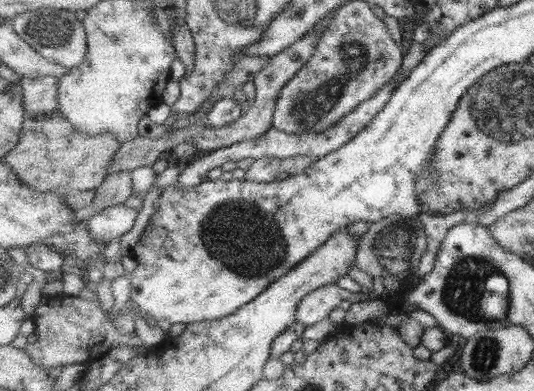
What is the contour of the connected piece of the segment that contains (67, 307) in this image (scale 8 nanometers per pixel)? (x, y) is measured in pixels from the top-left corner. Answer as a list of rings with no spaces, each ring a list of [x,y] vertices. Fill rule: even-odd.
[[[47,295],[35,310],[32,320],[36,325],[38,342],[27,345],[27,352],[34,358],[38,366],[46,369],[58,366],[82,364],[88,360],[95,362],[102,359],[117,345],[131,345],[141,347],[142,355],[151,353],[154,348],[145,348],[142,340],[131,335],[124,335],[110,320],[108,312],[102,310],[100,302],[86,300],[78,296]]]

